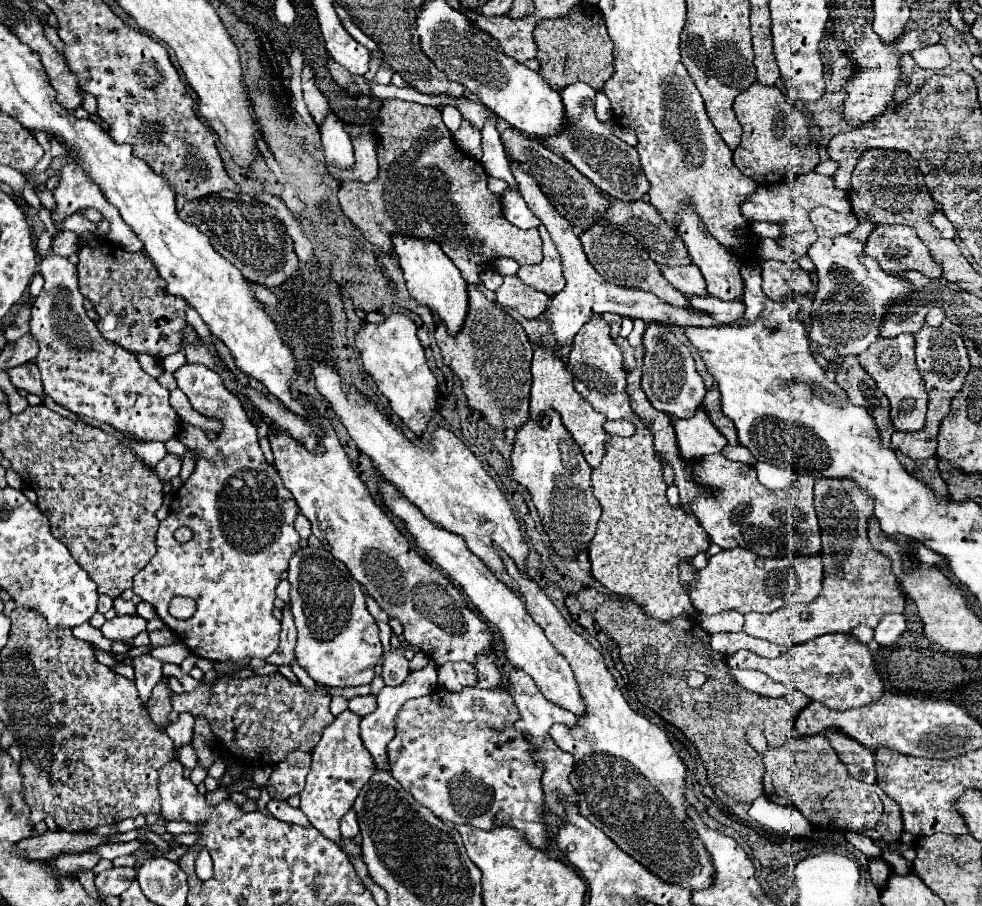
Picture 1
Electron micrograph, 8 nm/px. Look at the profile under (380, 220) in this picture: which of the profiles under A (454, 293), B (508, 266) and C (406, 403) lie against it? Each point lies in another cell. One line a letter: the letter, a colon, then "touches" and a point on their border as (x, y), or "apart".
A: touches (436, 243)
B: touches (508, 257)
C: apart

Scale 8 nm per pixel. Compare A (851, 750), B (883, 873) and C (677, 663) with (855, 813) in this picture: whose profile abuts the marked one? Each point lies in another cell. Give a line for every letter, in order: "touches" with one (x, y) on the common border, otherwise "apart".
A: touches (844, 763)
B: touches (887, 864)
C: touches (762, 775)

